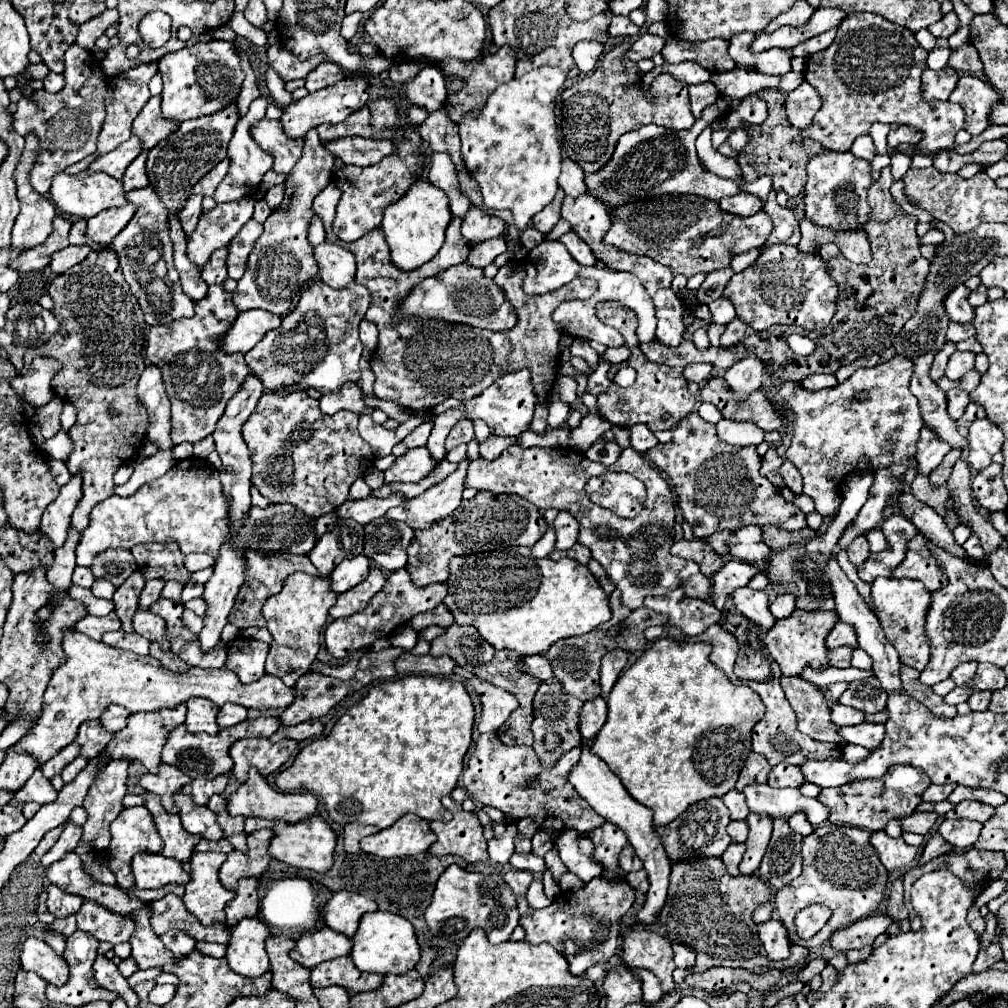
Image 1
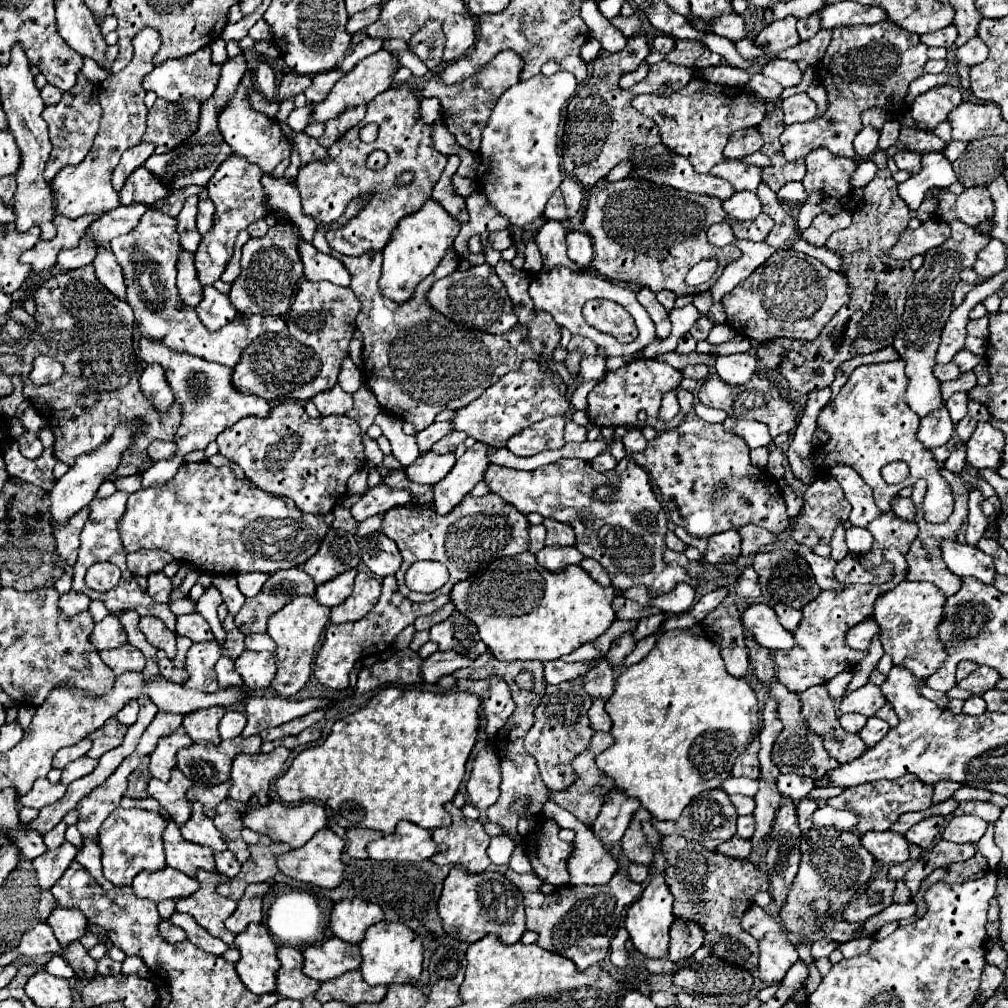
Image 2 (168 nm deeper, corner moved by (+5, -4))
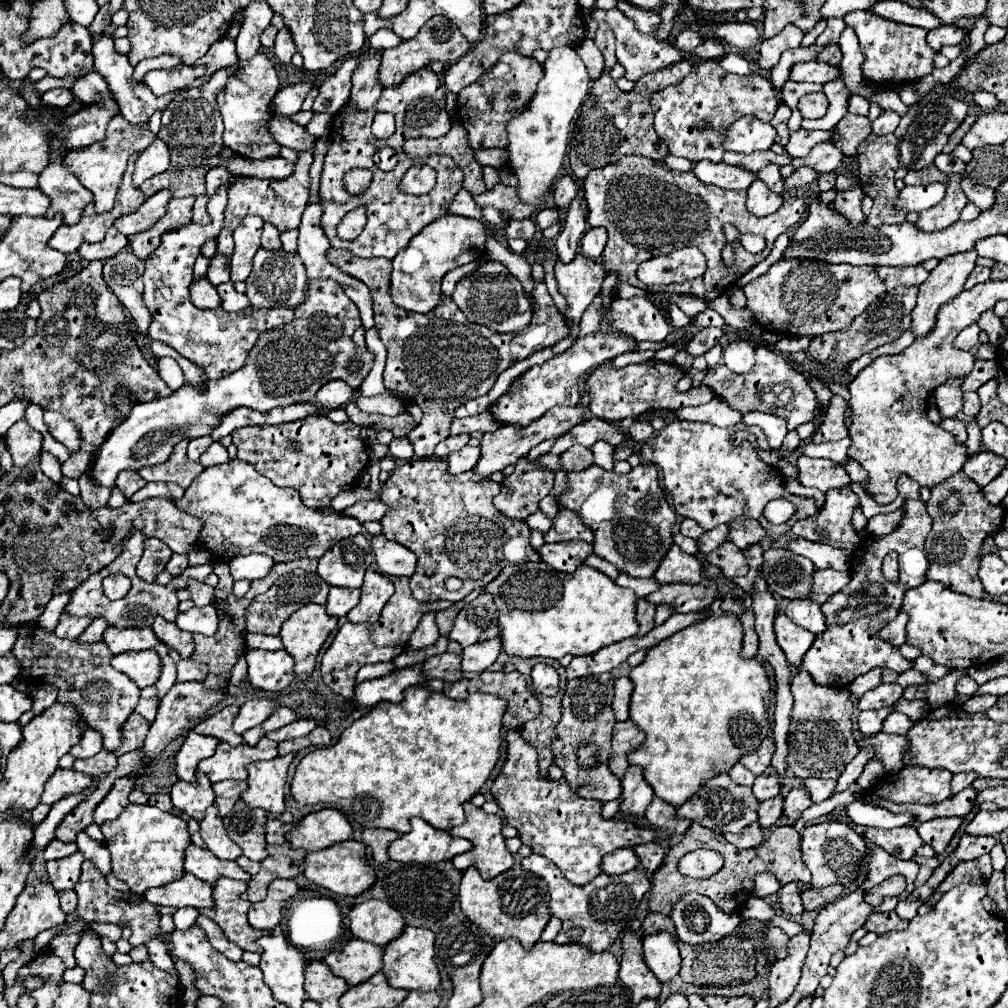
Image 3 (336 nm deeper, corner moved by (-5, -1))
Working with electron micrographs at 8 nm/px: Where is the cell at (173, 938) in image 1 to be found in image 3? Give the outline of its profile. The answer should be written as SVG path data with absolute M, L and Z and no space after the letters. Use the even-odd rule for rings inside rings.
M178 909L178 911L174 913L174 923L176 923L176 929L180 929L180 931L190 929L190 927L194 925L196 917L198 917L198 911L196 911L196 909Z

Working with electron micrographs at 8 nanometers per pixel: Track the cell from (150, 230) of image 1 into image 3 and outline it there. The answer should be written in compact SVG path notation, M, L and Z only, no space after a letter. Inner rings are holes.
M222 187L214 197L209 198L207 211L212 221L210 225L188 223L188 225L182 225L180 229L174 229L172 233L164 233L156 253L144 259L144 267L146 267L144 303L148 311L152 313L148 337L154 341L162 341L174 347L176 351L180 351L180 355L200 365L208 379L220 379L224 375L238 371L244 365L260 333L286 325L294 319L294 311L284 309L284 307L274 307L274 309L248 307L236 315L236 313L226 313L222 309L206 311L192 305L188 285L192 283L194 261L200 255L204 241L218 237L222 229L224 207L226 207L226 187Z

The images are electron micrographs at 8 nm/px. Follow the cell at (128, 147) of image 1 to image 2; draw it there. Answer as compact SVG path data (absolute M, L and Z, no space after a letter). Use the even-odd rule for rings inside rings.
M142 142L142 144L138 144L138 146L134 146L134 148L128 148L126 152L124 152L124 156L122 156L122 160L120 160L120 164L118 164L118 168L114 170L114 174L112 174L112 186L114 186L114 190L122 190L122 186L124 186L124 182L128 180L128 176L136 170L136 168L140 168L152 154L154 154L154 144L150 144L150 142Z

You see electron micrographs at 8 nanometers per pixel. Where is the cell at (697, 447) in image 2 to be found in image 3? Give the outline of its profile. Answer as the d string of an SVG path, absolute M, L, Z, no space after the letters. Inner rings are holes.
M674 419L642 445L640 457L662 471L664 487L672 497L674 511L686 519L694 519L702 529L708 531L720 523L732 523L738 517L752 517L768 533L788 533L800 517L808 517L818 511L816 501L812 497L788 493L782 485L784 477L780 469L766 465L750 443L740 447L730 443L732 433L744 427L744 423L738 423L722 429L710 423ZM774 499L786 499L796 505L796 513L782 525L772 525L764 517L764 507Z

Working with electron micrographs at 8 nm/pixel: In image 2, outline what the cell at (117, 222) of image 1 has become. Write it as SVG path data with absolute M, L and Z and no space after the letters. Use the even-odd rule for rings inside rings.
M120 204L118 208L106 212L100 220L96 220L90 226L90 236L102 244L108 244L112 238L134 230L146 210L148 210L146 204L130 204L130 206Z

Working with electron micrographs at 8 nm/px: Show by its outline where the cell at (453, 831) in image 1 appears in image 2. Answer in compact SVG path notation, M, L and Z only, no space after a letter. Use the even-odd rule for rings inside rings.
M452 802L444 808L452 814L452 824L448 828L434 830L432 838L442 846L442 850L434 854L432 860L438 866L458 864L472 874L482 874L490 866L490 858L486 854L490 836L484 832L482 822L466 818Z

